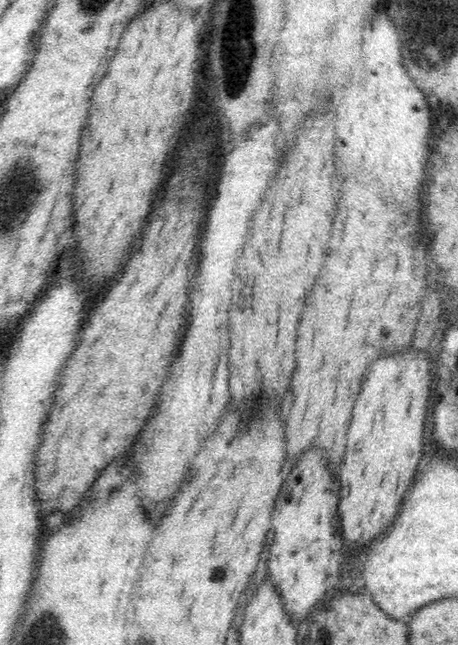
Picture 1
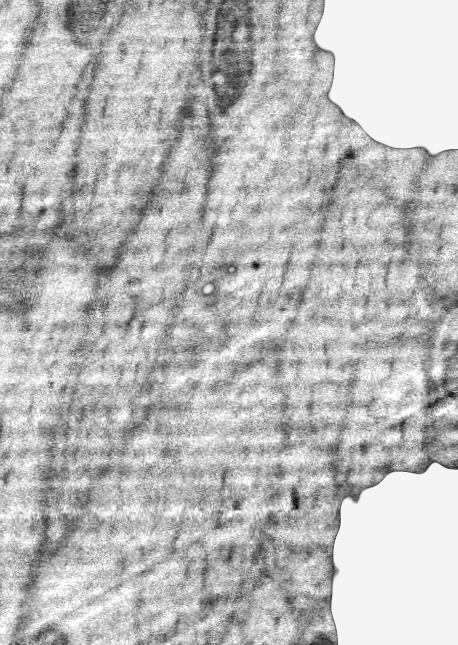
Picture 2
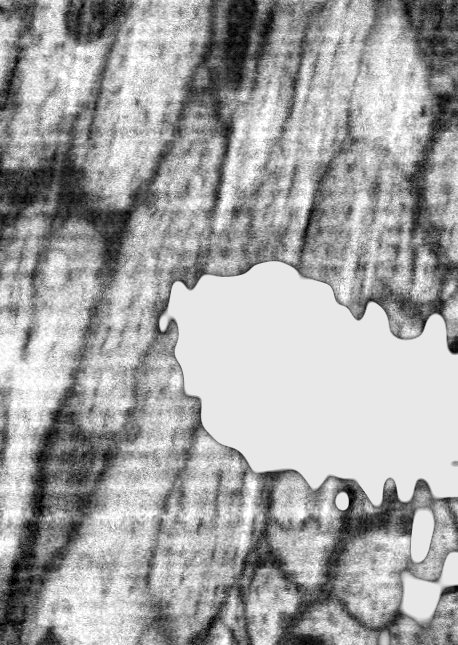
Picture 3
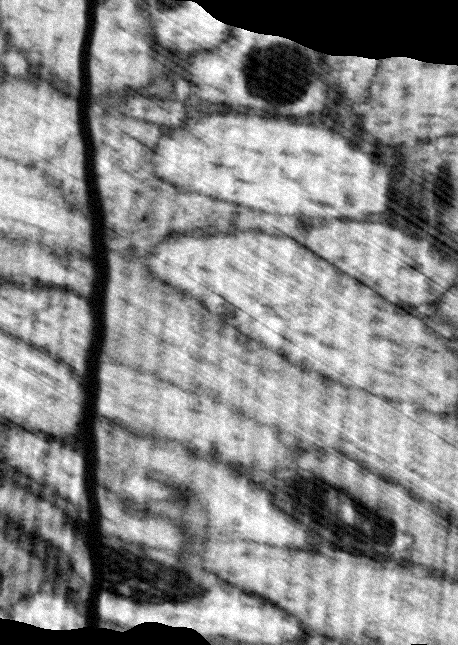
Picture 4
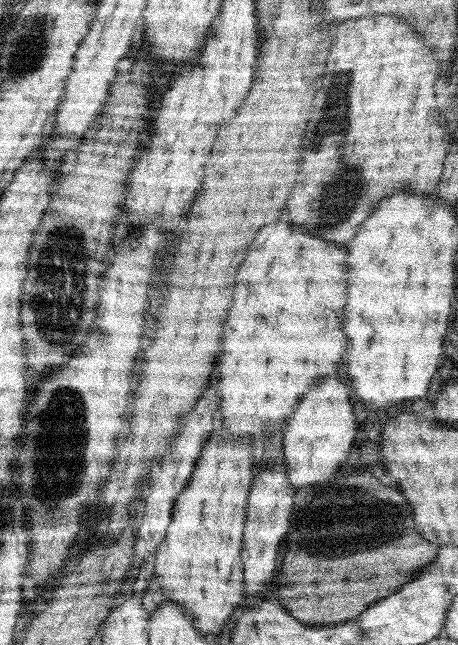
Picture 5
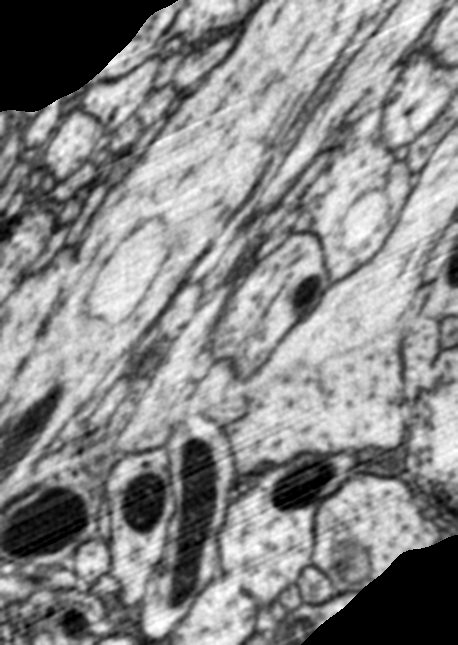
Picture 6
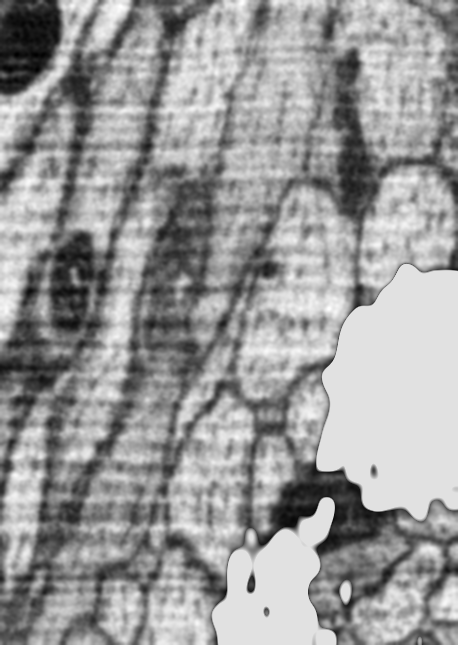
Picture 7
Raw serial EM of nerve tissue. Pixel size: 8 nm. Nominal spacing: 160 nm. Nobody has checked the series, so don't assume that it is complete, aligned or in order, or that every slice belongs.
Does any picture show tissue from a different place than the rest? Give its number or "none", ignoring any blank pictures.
6

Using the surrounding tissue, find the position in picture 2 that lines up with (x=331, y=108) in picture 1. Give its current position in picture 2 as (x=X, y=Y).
(x=334, y=115)

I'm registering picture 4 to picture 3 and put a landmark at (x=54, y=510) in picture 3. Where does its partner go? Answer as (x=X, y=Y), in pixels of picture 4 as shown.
(x=387, y=519)

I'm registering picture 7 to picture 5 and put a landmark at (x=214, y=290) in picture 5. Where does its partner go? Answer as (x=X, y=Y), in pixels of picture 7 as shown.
(x=224, y=289)

